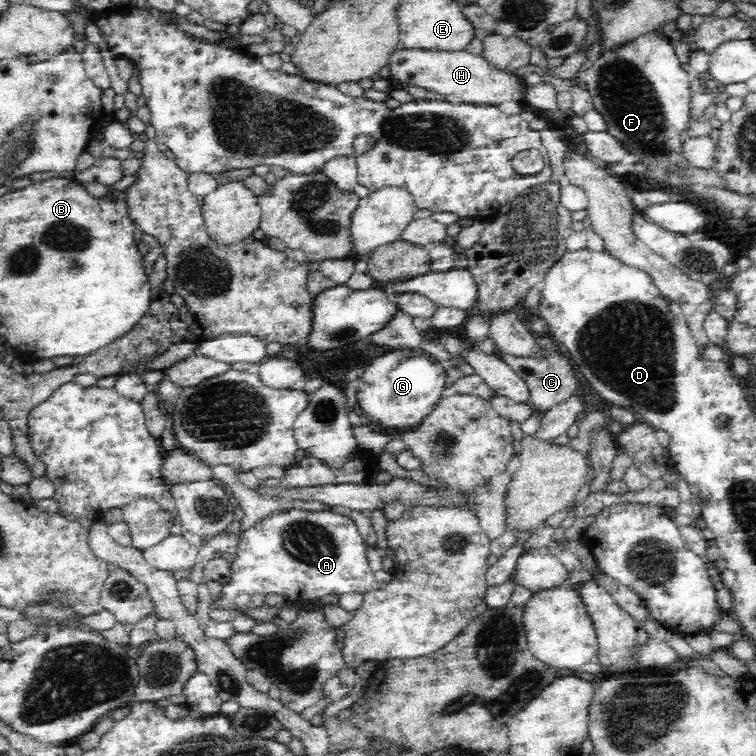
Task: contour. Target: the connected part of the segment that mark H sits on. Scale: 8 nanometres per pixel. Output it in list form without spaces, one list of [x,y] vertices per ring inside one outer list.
[[[400,46],[388,58],[388,68],[390,68],[390,79],[399,86],[402,84],[412,84],[418,88],[425,88],[437,92],[441,95],[472,105],[497,106],[502,102],[516,101],[523,103],[524,88],[526,87],[523,78],[513,72],[498,70],[490,65],[482,55],[470,54],[465,50],[450,52],[446,50],[422,50],[421,48],[406,48]]]

